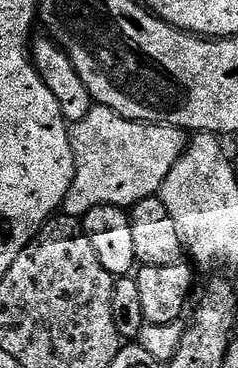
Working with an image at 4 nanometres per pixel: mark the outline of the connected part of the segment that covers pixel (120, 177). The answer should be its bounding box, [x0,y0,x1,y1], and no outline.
[61,104,185,216]

